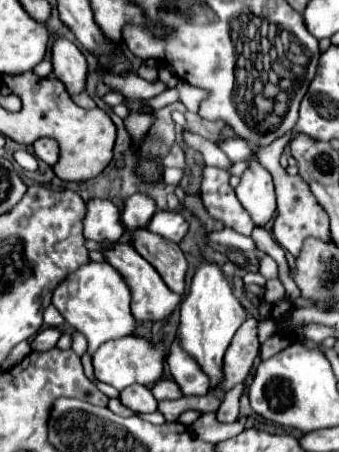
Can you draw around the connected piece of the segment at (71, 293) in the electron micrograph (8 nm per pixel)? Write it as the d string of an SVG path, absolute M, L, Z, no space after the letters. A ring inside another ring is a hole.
M87 262L79 266L73 274L59 282L53 290L53 306L61 312L61 316L81 332L88 343L88 354L92 356L97 348L113 338L121 338L123 334L133 334L135 318L131 314L129 302L131 294L125 280L113 270L107 262Z

